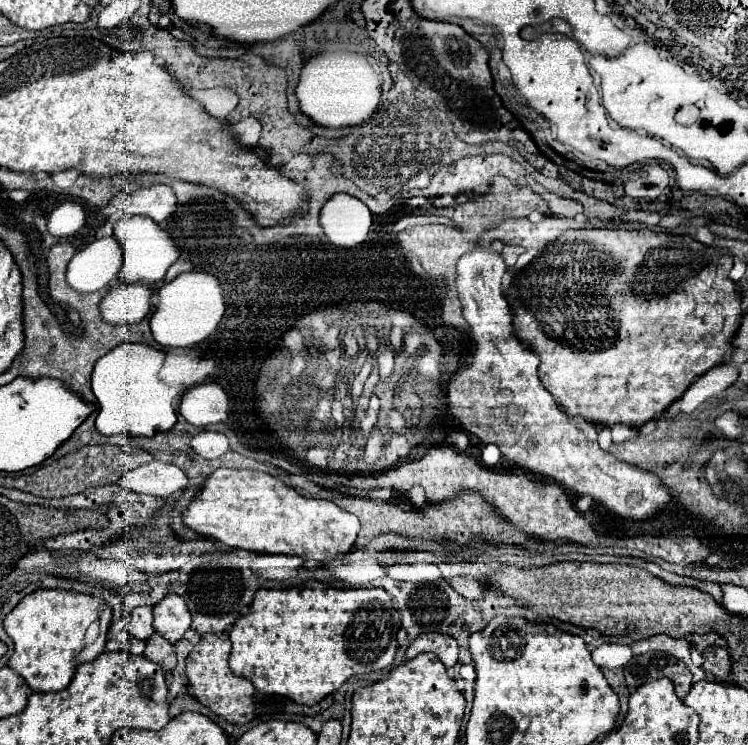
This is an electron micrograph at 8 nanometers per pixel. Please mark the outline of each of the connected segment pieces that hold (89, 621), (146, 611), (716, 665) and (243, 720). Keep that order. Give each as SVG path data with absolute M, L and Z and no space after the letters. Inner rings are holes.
M38 590L22 598L22 602L4 618L4 630L14 642L14 654L8 660L8 666L20 674L32 692L58 692L66 688L74 676L78 664L94 660L102 654L106 644L108 626L112 620L112 610L96 596L66 592L66 590Z
M138 606L134 610L130 610L130 634L138 640L146 640L154 634L152 628L152 606Z
M708 648L704 652L702 668L720 682L728 682L732 676L732 660L728 648Z
M212 634L200 636L200 642L194 644L190 656L186 658L186 678L188 678L188 692L214 714L222 716L230 724L248 724L254 718L254 684L246 678L236 676L228 666L230 656L230 640L228 634Z

